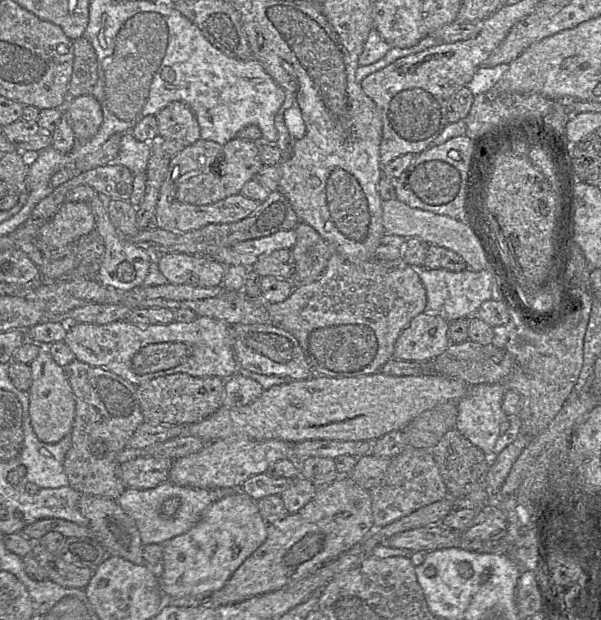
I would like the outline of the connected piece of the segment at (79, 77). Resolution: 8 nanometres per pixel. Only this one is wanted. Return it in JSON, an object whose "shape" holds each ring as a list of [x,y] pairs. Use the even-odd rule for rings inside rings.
{"shape":[[[83,36],[73,41],[74,63],[68,97],[91,94],[98,80],[98,61],[92,44]]]}

